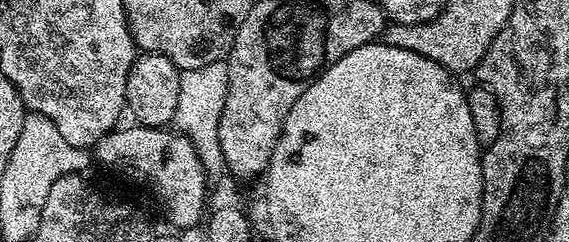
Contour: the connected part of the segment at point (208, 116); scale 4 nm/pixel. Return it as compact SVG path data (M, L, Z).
M226 60L209 63L209 67L185 69L180 72L181 95L177 95L177 111L173 122L174 128L183 133L193 143L201 159L208 178L224 176L225 166L221 155L221 135L219 120L225 107L225 95L229 87L229 71Z

